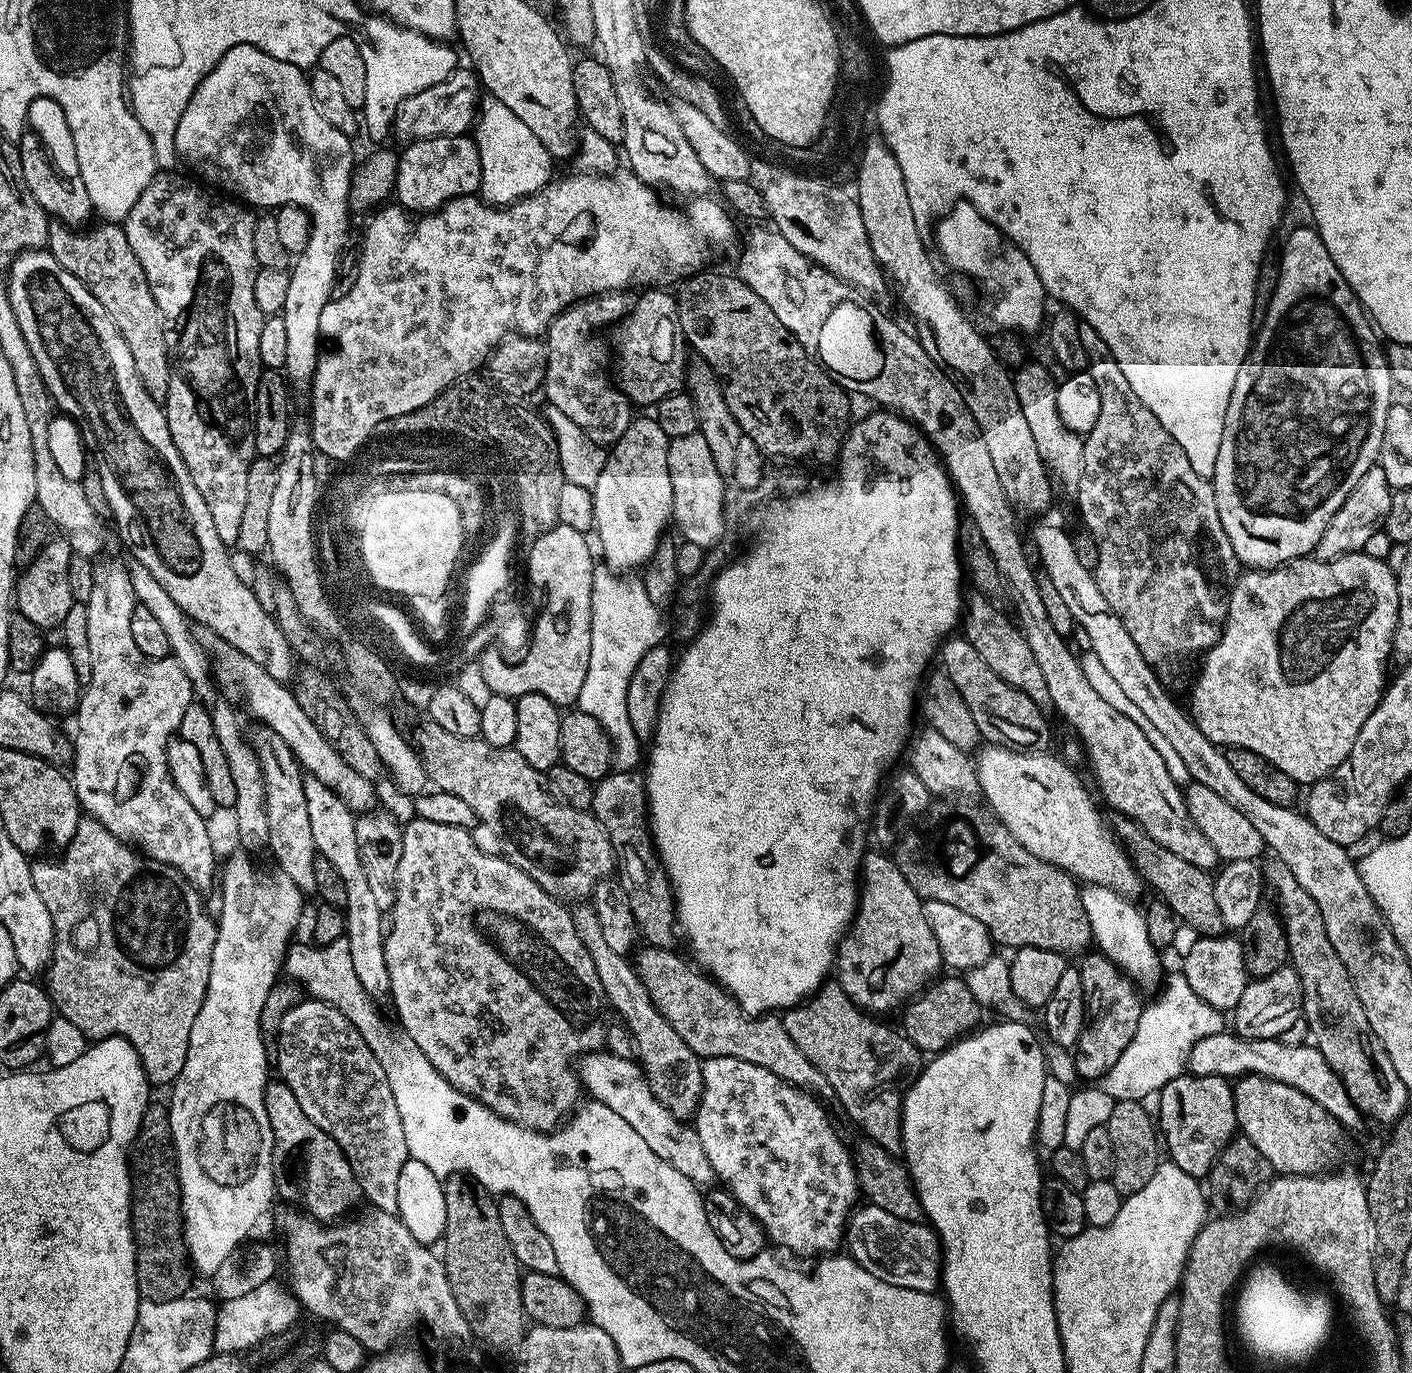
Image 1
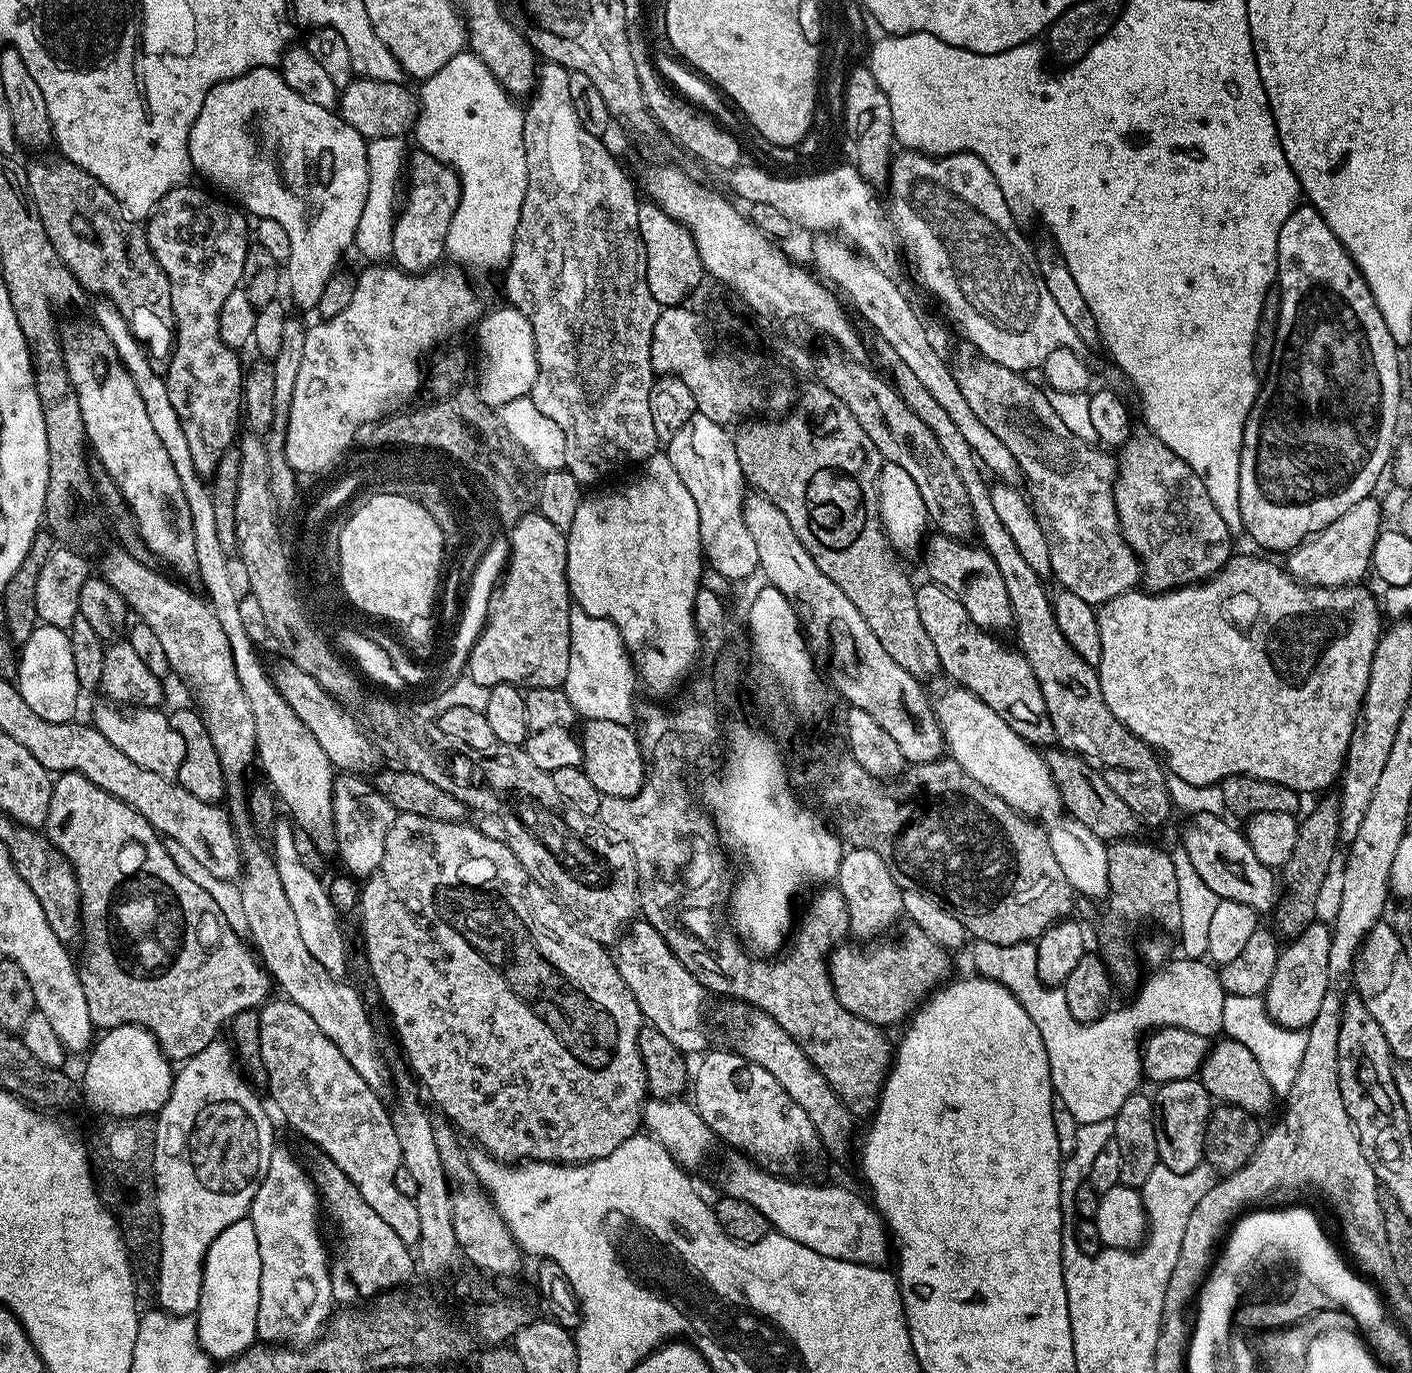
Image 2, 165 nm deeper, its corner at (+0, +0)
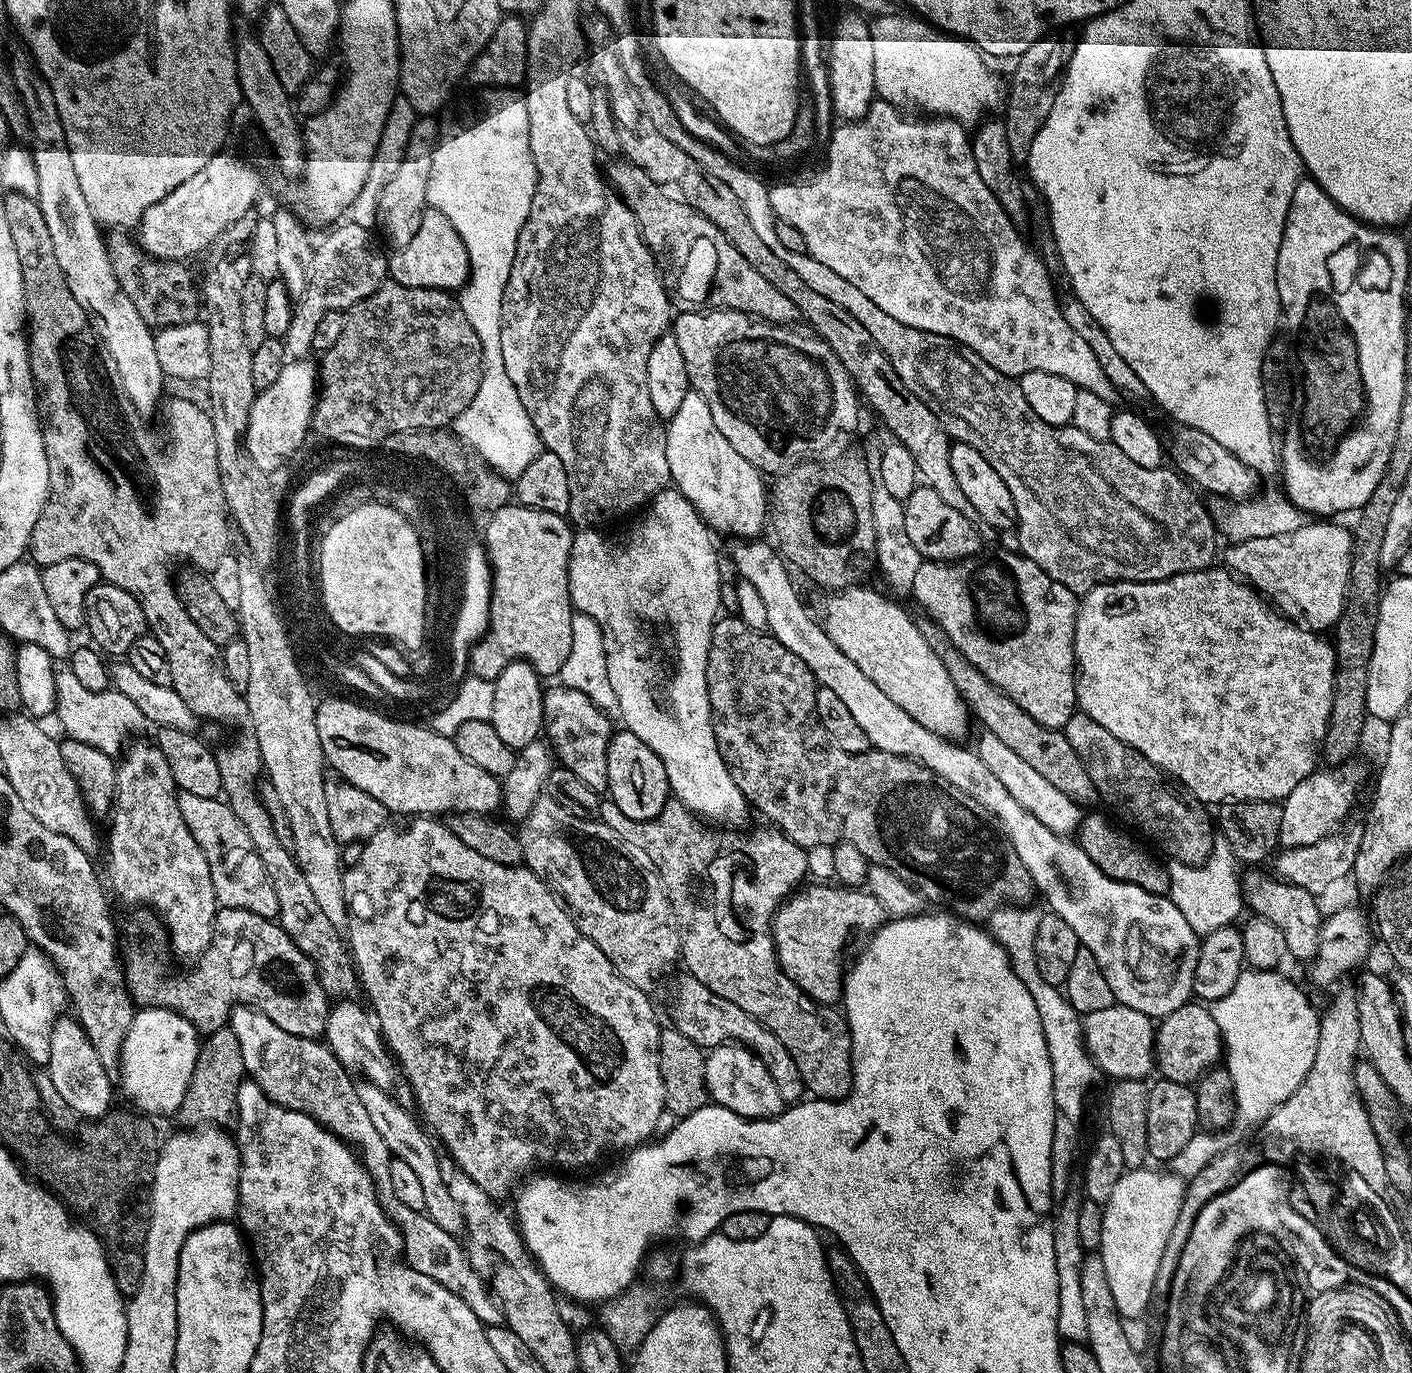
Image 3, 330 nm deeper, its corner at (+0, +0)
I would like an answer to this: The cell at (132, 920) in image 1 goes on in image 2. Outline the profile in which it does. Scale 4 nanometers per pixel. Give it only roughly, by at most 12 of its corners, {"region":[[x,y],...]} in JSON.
{"region":[[82,774],[78,882],[86,1010],[169,1060],[274,980],[160,833]]}

